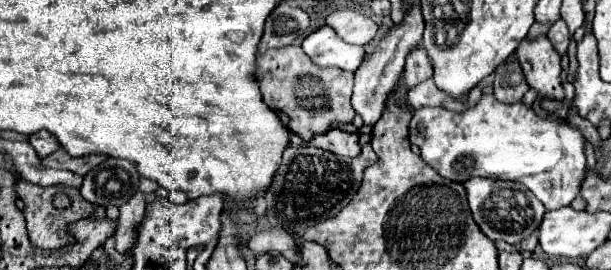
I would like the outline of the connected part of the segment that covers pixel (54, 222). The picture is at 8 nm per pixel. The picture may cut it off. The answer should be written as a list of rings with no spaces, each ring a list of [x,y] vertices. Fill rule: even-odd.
[[[18,181],[16,183],[16,195],[18,199],[24,201],[24,217],[26,217],[26,229],[28,229],[28,237],[30,243],[34,243],[34,247],[38,249],[62,249],[68,243],[74,243],[74,237],[68,231],[70,223],[76,223],[80,219],[88,219],[94,211],[96,205],[84,201],[78,193],[76,187],[68,187],[68,185],[52,185],[52,187],[40,187],[40,185],[32,185],[28,181]],[[54,193],[66,193],[72,199],[72,207],[58,211],[52,207],[52,197]]]

